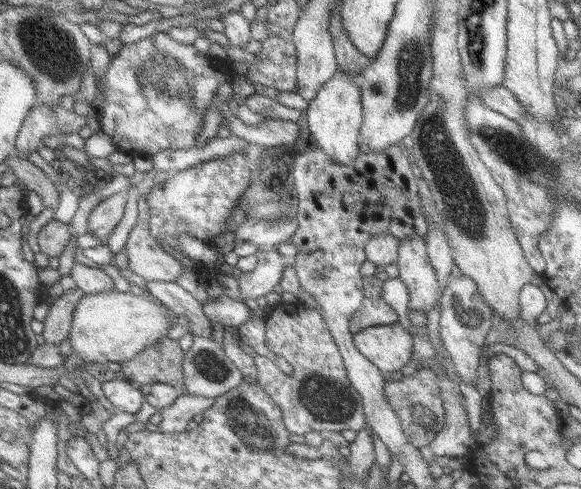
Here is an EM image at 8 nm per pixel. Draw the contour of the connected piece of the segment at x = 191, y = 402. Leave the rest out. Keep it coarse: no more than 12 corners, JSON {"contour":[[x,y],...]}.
{"contour":[[178,395],[172,406],[159,410],[159,432],[185,432],[193,415],[213,404],[209,397]]}

